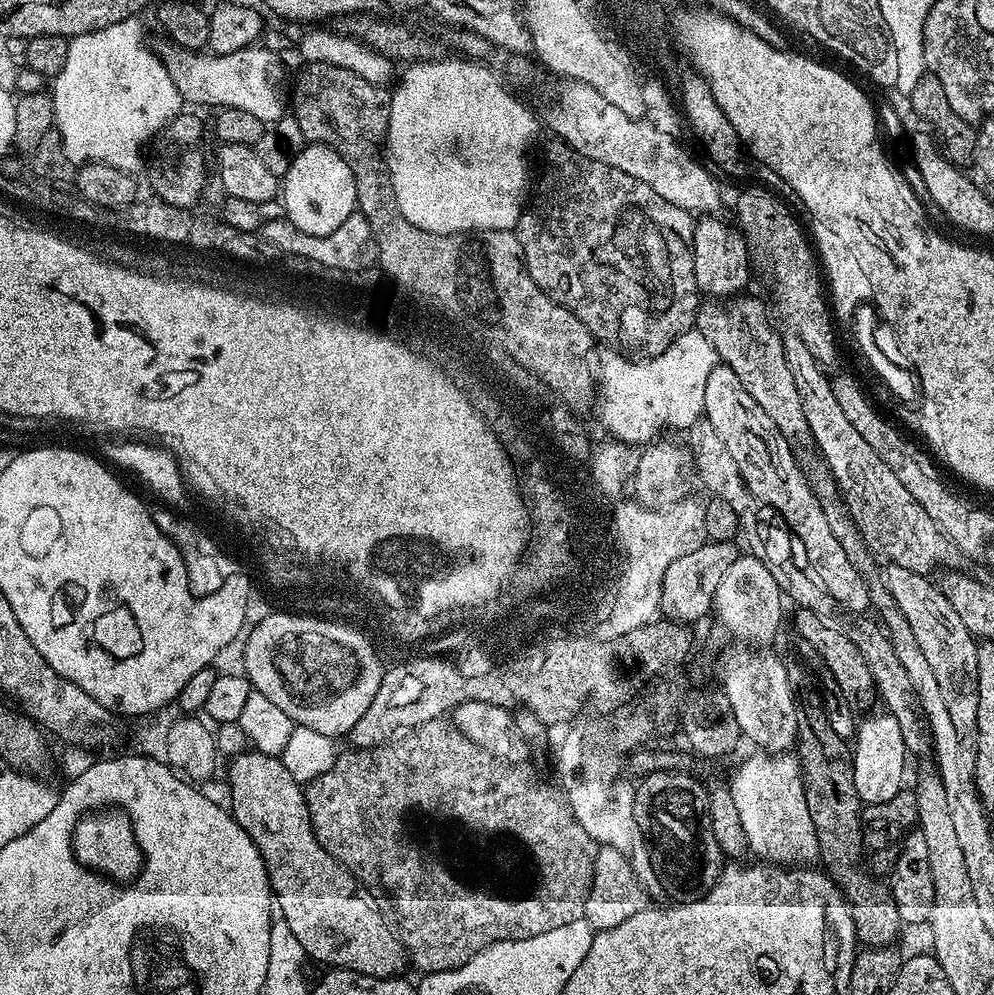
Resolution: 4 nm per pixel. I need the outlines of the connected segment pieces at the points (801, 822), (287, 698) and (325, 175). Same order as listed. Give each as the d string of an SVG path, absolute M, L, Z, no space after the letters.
M780 754L756 755L760 756L746 757L733 770L732 781L726 784L734 810L738 810L747 851L753 852L757 861L777 866L808 866L819 861L820 847L814 822L810 822L804 778L799 767L790 764L788 758Z
M273 610L268 614L269 616L262 617L253 628L251 625L243 637L242 672L248 677L253 689L266 694L266 698L270 698L274 706L279 706L292 720L293 725L318 730L318 734L333 738L341 738L340 736L346 735L351 728L355 729L362 714L370 710L370 702L374 702L386 669L377 645L372 645L358 629L351 628L348 624L339 624L340 620L336 618Z
M265 130L254 147L266 170L282 178L280 201L284 205L285 219L300 232L314 237L328 236L357 211L357 187L353 172L332 147L307 143L293 155L295 157L289 166L289 149L275 131Z

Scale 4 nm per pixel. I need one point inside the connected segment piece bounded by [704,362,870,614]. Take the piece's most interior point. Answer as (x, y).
(765, 460)

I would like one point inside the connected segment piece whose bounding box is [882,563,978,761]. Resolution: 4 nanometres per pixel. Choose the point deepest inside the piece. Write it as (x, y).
(954, 662)

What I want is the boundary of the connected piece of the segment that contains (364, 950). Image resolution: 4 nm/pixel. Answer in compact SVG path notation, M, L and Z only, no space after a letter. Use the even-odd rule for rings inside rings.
M249 750L241 756L231 757L226 773L228 793L232 799L230 814L246 830L246 834L254 842L258 854L268 871L268 881L272 887L275 907L279 919L290 926L290 931L302 942L302 950L309 961L317 960L320 964L328 964L329 969L345 968L358 974L386 978L399 977L406 968L406 953L399 935L393 925L380 917L380 912L367 900L367 895L359 896L352 889L354 877L347 868L341 866L328 851L318 842L312 829L308 803L304 797L304 788L286 770L280 756L267 756L255 750Z

